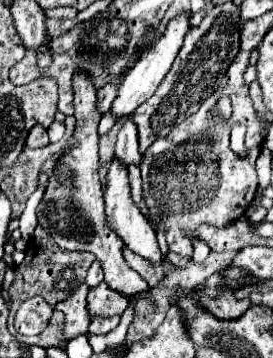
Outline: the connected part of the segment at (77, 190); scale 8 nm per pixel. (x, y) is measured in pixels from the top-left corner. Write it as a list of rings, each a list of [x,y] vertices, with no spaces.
[[[85,73],[75,75],[75,119],[77,127],[73,137],[77,139],[77,147],[67,151],[55,165],[45,195],[41,203],[37,205],[37,219],[39,225],[57,241],[61,249],[67,251],[89,251],[97,255],[97,261],[101,263],[105,271],[105,283],[113,287],[113,291],[121,291],[121,295],[141,295],[151,297],[149,283],[141,279],[141,275],[123,259],[123,243],[121,237],[113,235],[109,227],[105,227],[105,201],[103,201],[103,189],[99,181],[99,155],[97,155],[97,125],[99,125],[99,111],[97,111],[97,91]]]

